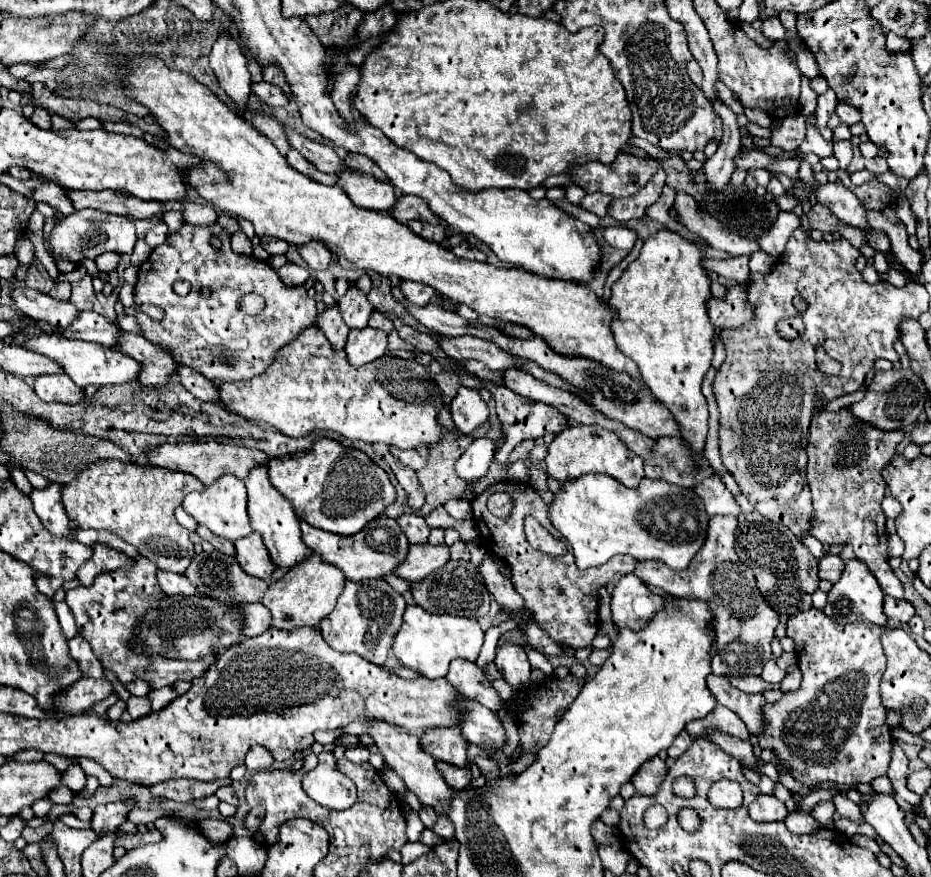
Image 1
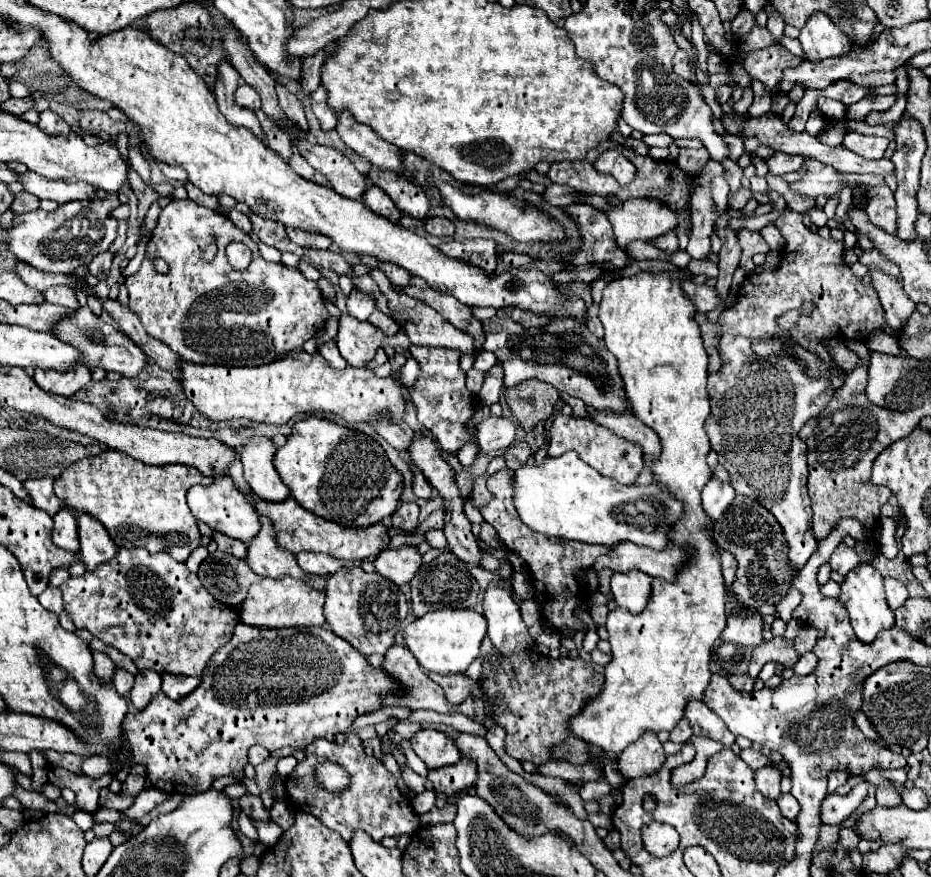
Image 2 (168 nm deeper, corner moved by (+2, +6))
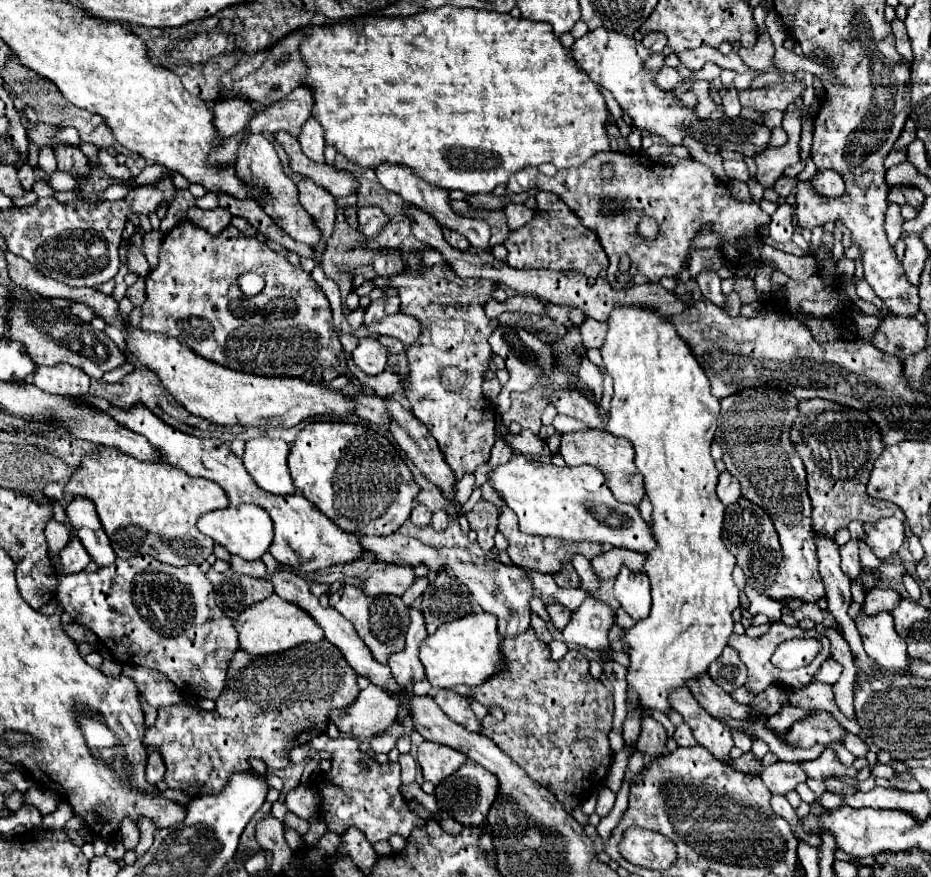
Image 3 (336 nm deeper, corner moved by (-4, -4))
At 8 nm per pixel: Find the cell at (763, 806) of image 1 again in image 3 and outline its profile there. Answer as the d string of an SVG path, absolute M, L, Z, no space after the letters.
M777 762L773 766L763 768L763 772L759 776L767 784L767 788L771 790L771 794L787 794L801 780L807 778L807 774L803 772L803 768L799 764L795 764L795 762L791 762L791 764Z

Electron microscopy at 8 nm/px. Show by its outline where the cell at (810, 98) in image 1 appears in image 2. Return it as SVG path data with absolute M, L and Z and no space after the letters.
M851 132L851 134L845 134L845 138L843 138L843 146L849 148L849 150L853 150L855 154L859 154L859 156L863 156L863 158L879 160L879 158L883 158L883 152L887 150L889 140L887 140L887 138L863 136L863 134Z

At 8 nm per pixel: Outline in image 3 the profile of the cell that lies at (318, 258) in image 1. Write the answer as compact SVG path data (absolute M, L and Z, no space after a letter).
M243 132L243 138L239 142L239 152L237 152L237 172L245 182L257 180L265 190L269 190L269 204L263 204L265 212L275 220L279 228L283 228L293 240L303 242L307 246L317 246L321 242L321 230L315 226L313 218L303 210L303 206L297 200L297 186L293 180L283 172L281 160L273 148L273 144L263 136L255 132Z

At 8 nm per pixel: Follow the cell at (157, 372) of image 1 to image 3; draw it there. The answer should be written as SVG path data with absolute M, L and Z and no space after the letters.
M13 288L13 306L9 306L7 320L11 326L9 338L23 342L37 366L71 364L87 372L87 376L99 380L105 372L127 362L127 356L105 332L95 330L91 324L83 324L75 316L69 316L63 300L53 304L49 298L29 296L29 292L21 292L21 288Z

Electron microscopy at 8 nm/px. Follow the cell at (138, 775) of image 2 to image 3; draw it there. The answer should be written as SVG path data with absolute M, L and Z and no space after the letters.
M149 752L147 758L147 782L153 786L157 784L165 774L165 764L161 760L161 756L157 756L157 752Z

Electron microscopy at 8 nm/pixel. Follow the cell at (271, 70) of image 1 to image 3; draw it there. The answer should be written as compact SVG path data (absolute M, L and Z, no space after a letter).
M309 116L309 120L305 122L301 134L299 134L299 144L305 152L305 156L309 156L315 162L323 162L323 148L325 148L325 138L323 138L323 128L321 124L317 124L317 120L313 116Z

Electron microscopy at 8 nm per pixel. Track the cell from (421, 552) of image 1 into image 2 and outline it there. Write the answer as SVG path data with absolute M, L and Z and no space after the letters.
M401 546L397 550L383 550L375 560L375 572L395 582L397 586L411 582L421 566L421 554L415 546Z

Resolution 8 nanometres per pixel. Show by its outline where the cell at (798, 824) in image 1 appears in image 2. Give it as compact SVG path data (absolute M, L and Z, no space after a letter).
M781 794L777 798L777 804L779 804L781 814L785 818L789 818L789 820L795 820L797 818L797 814L799 814L799 802L791 794Z

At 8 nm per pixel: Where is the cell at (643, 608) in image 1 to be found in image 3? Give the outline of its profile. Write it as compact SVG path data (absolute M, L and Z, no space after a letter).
M621 568L615 580L615 598L633 620L643 620L651 610L649 578L645 574L629 572L629 568Z

